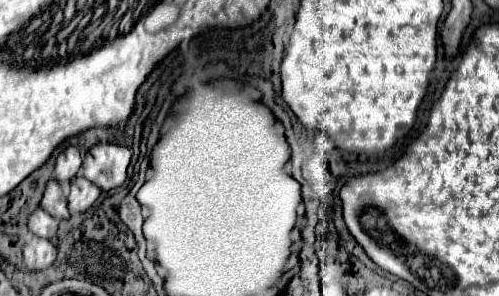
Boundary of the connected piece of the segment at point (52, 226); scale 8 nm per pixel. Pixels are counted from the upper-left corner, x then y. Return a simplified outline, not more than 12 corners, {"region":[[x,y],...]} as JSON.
{"region":[[36,209],[28,217],[32,235],[52,239],[58,231],[58,219]]}

